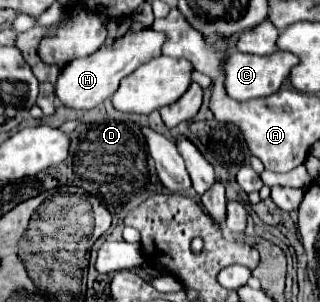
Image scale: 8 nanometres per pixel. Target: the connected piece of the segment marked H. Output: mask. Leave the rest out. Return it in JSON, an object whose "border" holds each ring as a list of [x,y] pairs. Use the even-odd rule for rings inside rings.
{"border":[[[141,29],[135,33],[127,33],[119,39],[115,39],[113,45],[97,49],[97,53],[91,53],[89,57],[73,59],[61,69],[61,77],[57,79],[57,99],[65,107],[73,109],[93,109],[105,99],[109,99],[123,77],[133,73],[139,65],[155,59],[161,55],[161,47],[165,43],[165,33],[159,33],[155,29]]]}

